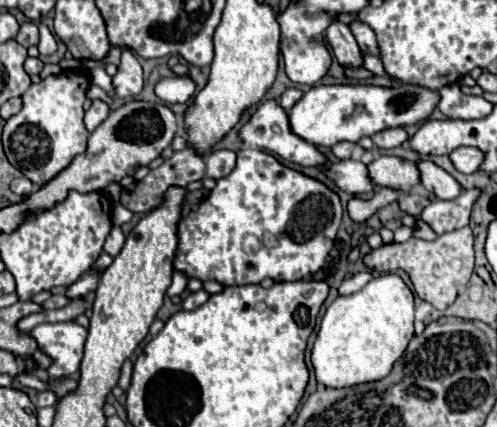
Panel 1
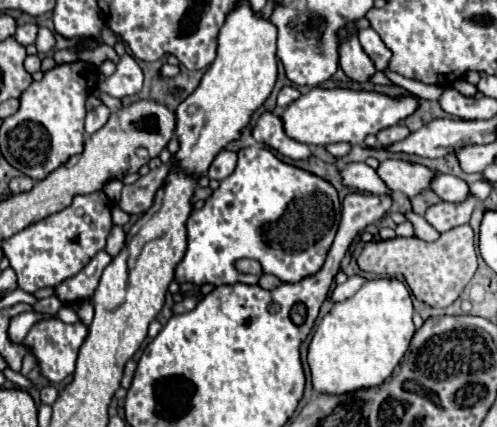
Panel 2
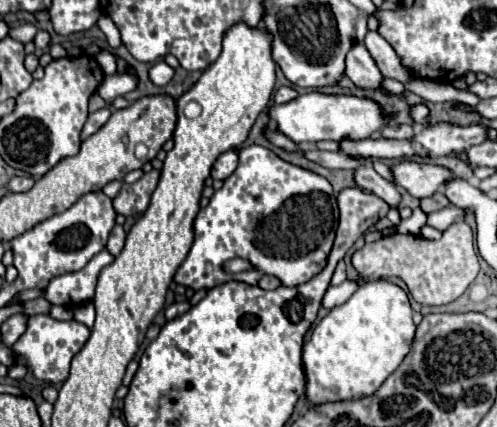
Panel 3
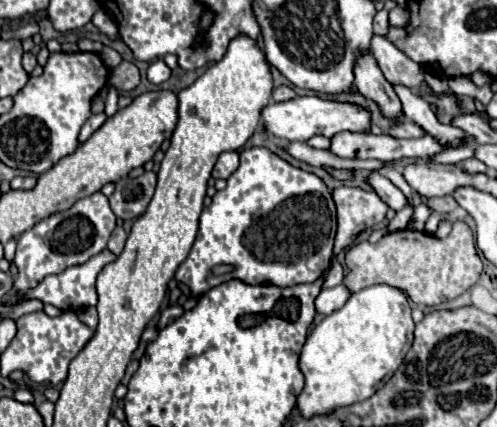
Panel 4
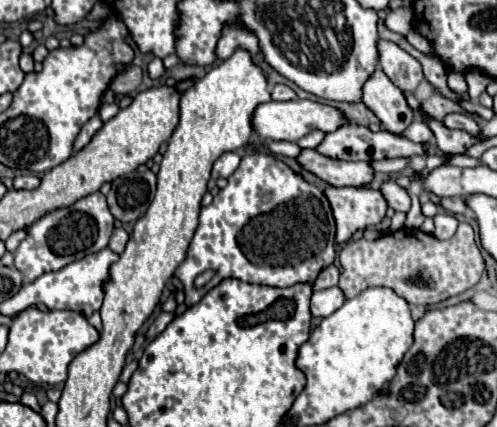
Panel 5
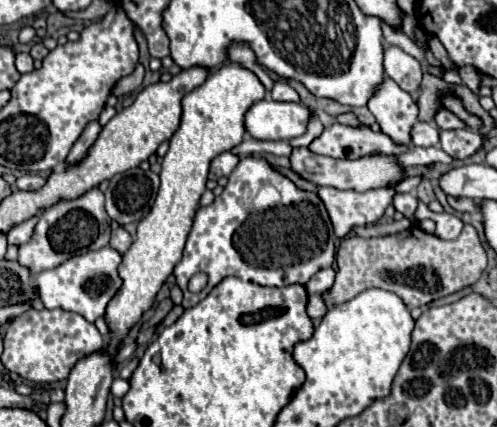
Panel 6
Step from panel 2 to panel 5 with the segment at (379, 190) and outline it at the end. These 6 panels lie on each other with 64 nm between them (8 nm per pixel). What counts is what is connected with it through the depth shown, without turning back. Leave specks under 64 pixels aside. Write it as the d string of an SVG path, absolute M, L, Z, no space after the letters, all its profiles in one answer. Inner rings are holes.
M392 180L382 182L380 192L382 192L384 200L388 202L388 206L394 208L396 212L408 212L410 210L410 198L408 198L408 194L398 184L394 184Z

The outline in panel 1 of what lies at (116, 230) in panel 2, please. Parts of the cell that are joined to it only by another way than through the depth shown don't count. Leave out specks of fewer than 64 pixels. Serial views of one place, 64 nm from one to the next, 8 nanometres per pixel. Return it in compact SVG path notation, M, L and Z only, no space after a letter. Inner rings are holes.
M114 226L114 228L110 230L106 242L104 242L104 252L108 252L110 256L118 256L118 252L120 252L122 246L124 246L124 240L126 240L126 236L124 236L122 228L120 228L120 226Z

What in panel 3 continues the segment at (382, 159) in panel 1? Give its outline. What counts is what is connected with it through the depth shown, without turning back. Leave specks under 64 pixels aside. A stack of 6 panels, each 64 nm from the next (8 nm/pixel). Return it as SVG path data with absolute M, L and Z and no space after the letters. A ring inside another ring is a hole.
M412 160L394 164L390 166L390 170L392 170L394 186L406 190L414 198L432 196L440 188L440 184L444 184L444 180L452 178L452 172L442 166L418 164Z

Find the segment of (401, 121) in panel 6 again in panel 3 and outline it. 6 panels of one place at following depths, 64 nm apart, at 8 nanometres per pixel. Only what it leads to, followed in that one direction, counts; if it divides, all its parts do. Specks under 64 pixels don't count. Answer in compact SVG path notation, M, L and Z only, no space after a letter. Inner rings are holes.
M360 42L352 44L350 52L346 54L346 76L358 88L380 88L382 74L376 68L376 62L372 60L370 52Z

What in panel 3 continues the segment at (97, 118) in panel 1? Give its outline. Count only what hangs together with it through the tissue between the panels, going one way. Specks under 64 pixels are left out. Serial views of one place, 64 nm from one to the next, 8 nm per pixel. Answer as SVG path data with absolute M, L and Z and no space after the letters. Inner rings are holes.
M100 108L100 110L92 112L92 114L88 116L86 124L84 124L84 130L82 130L82 140L86 140L88 136L92 136L96 130L100 130L100 128L108 122L110 114L112 114L112 112L110 112L110 108Z

